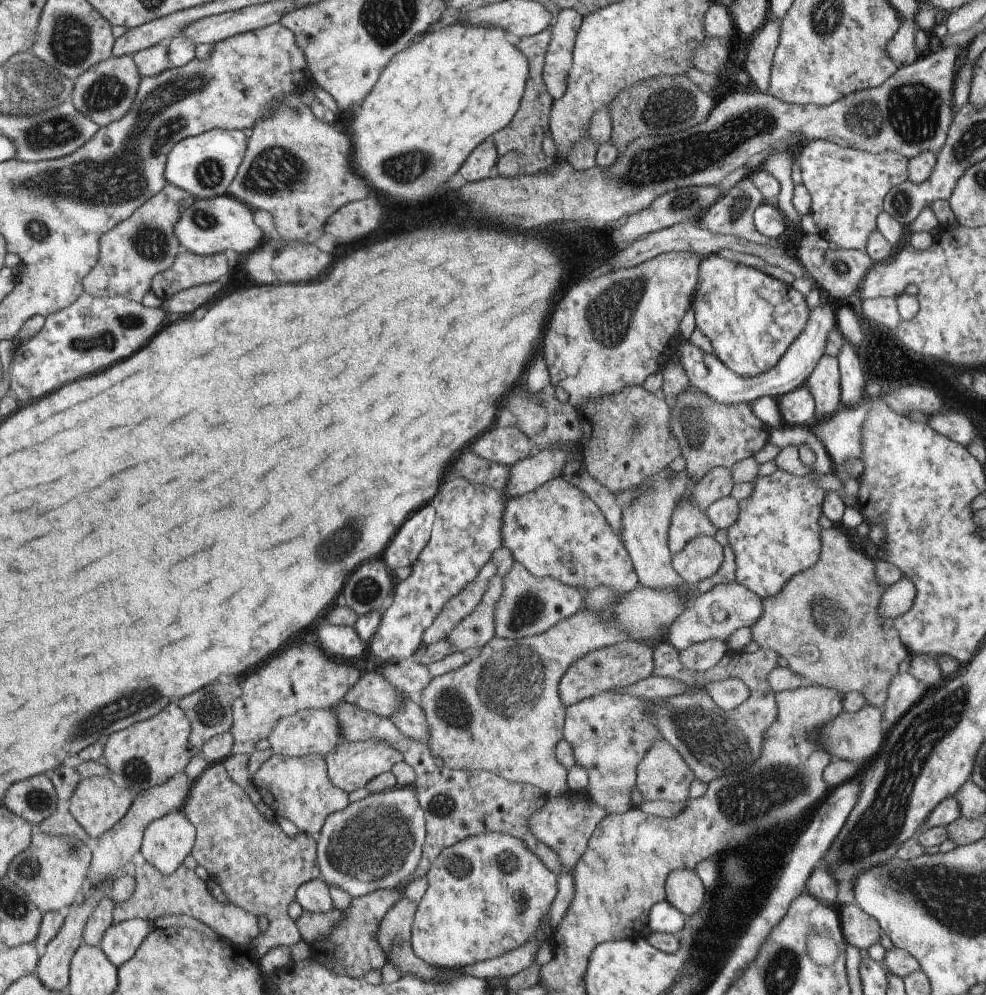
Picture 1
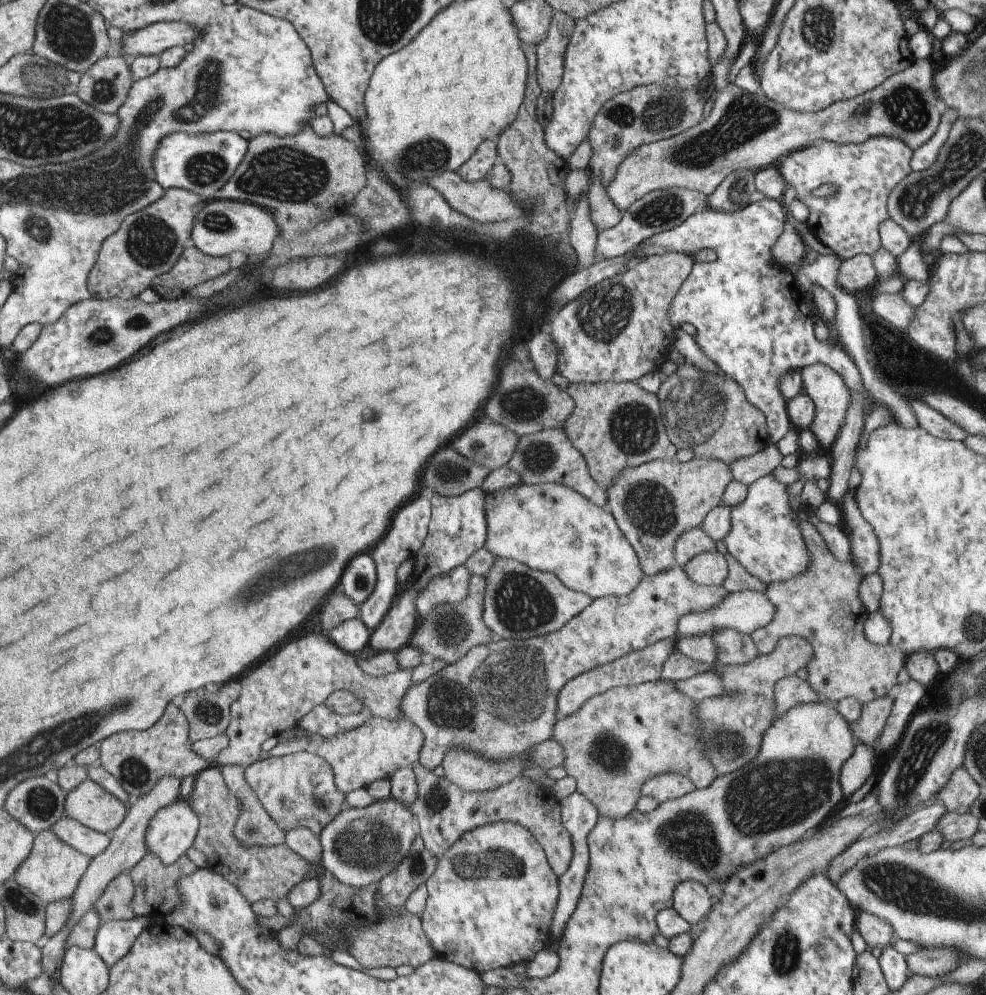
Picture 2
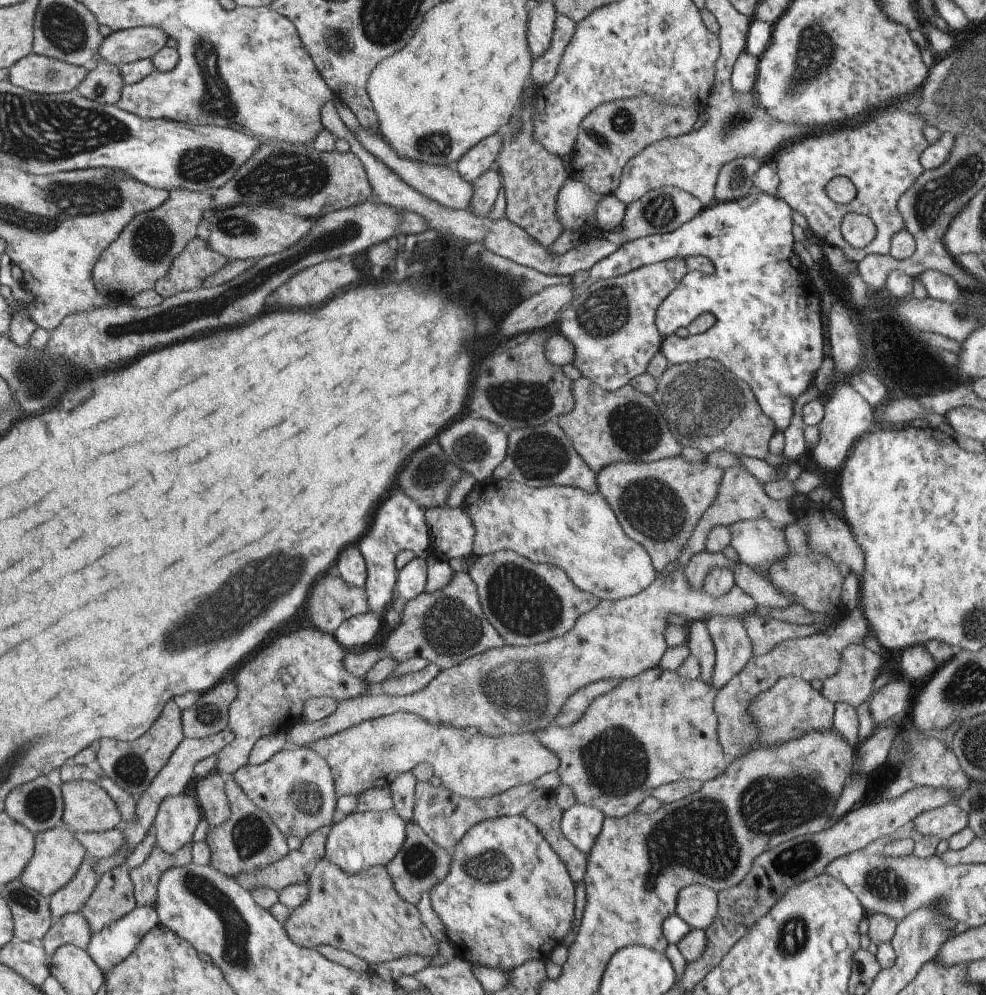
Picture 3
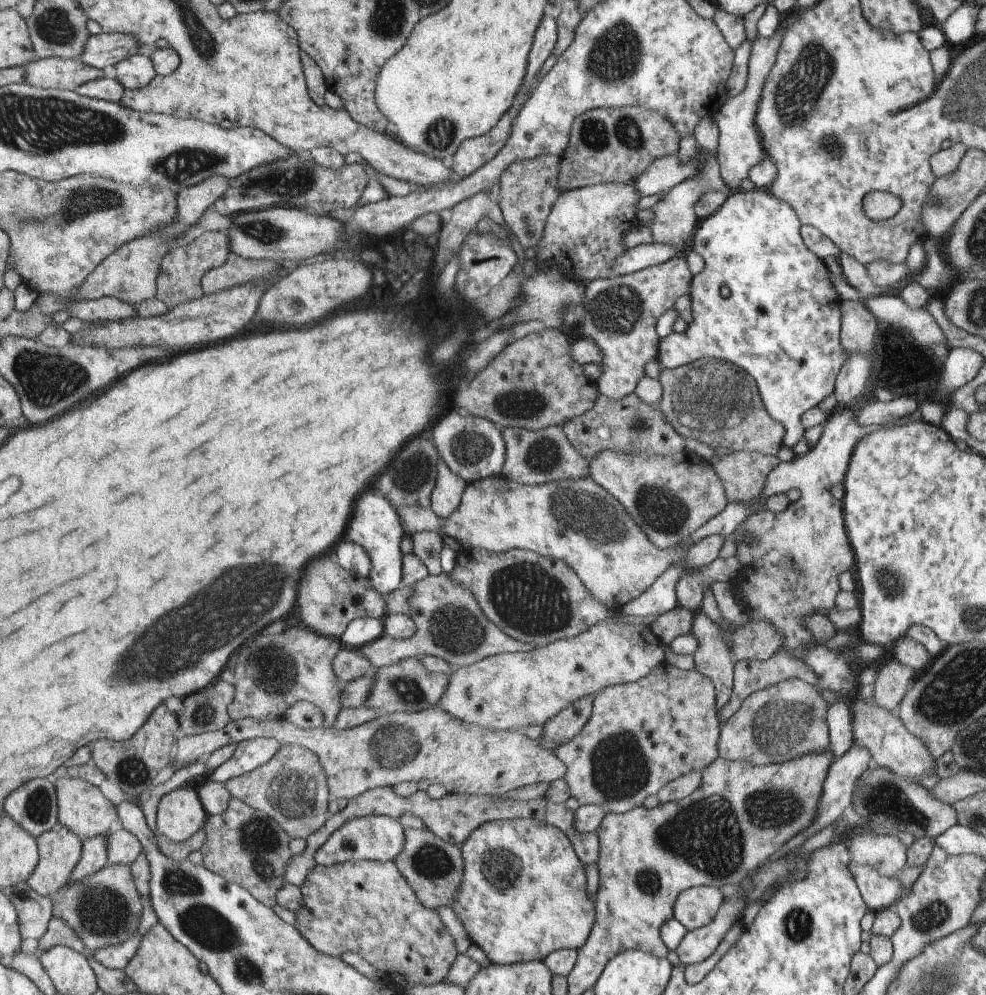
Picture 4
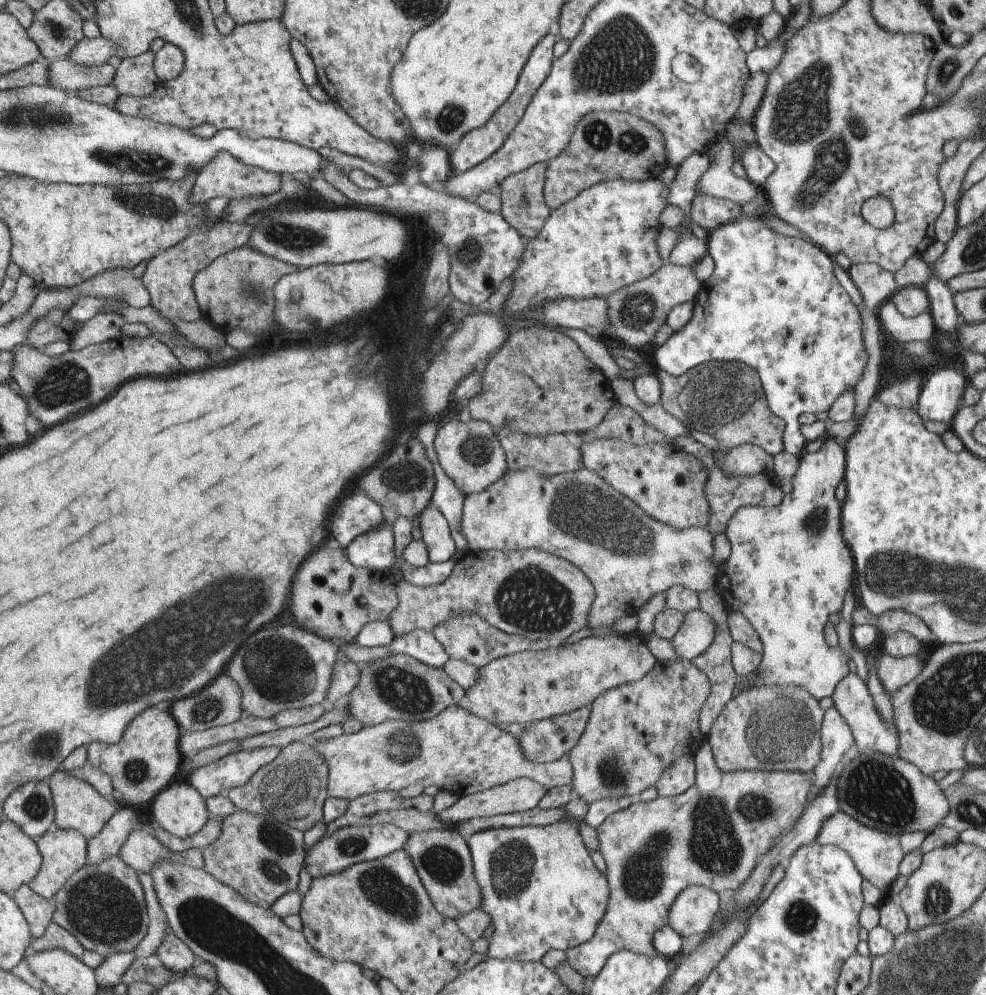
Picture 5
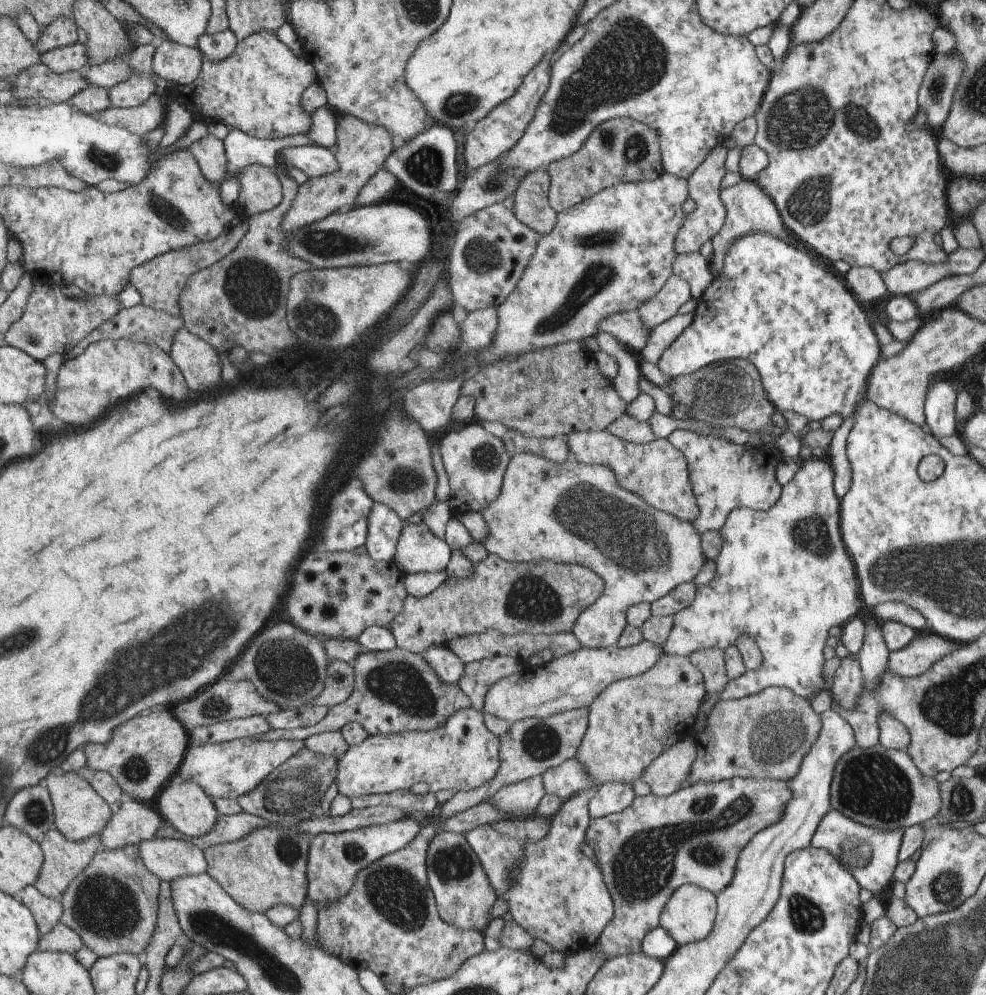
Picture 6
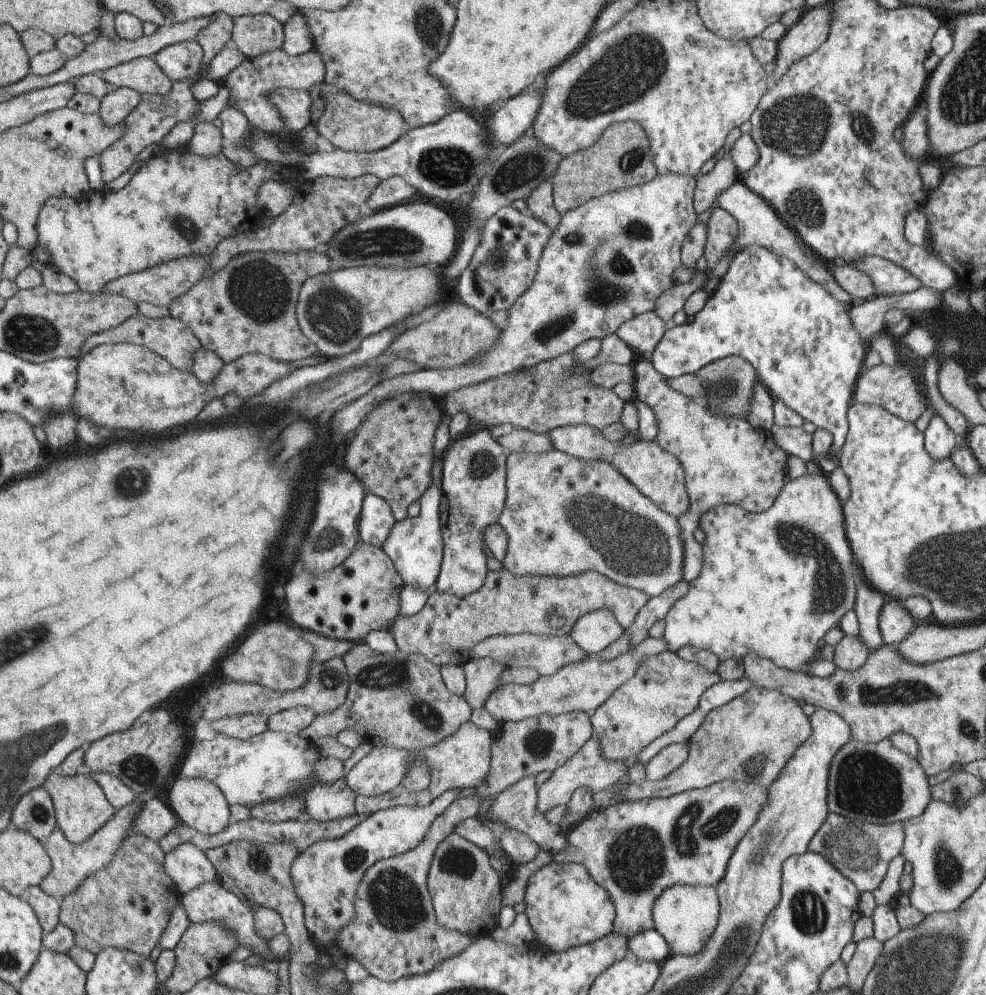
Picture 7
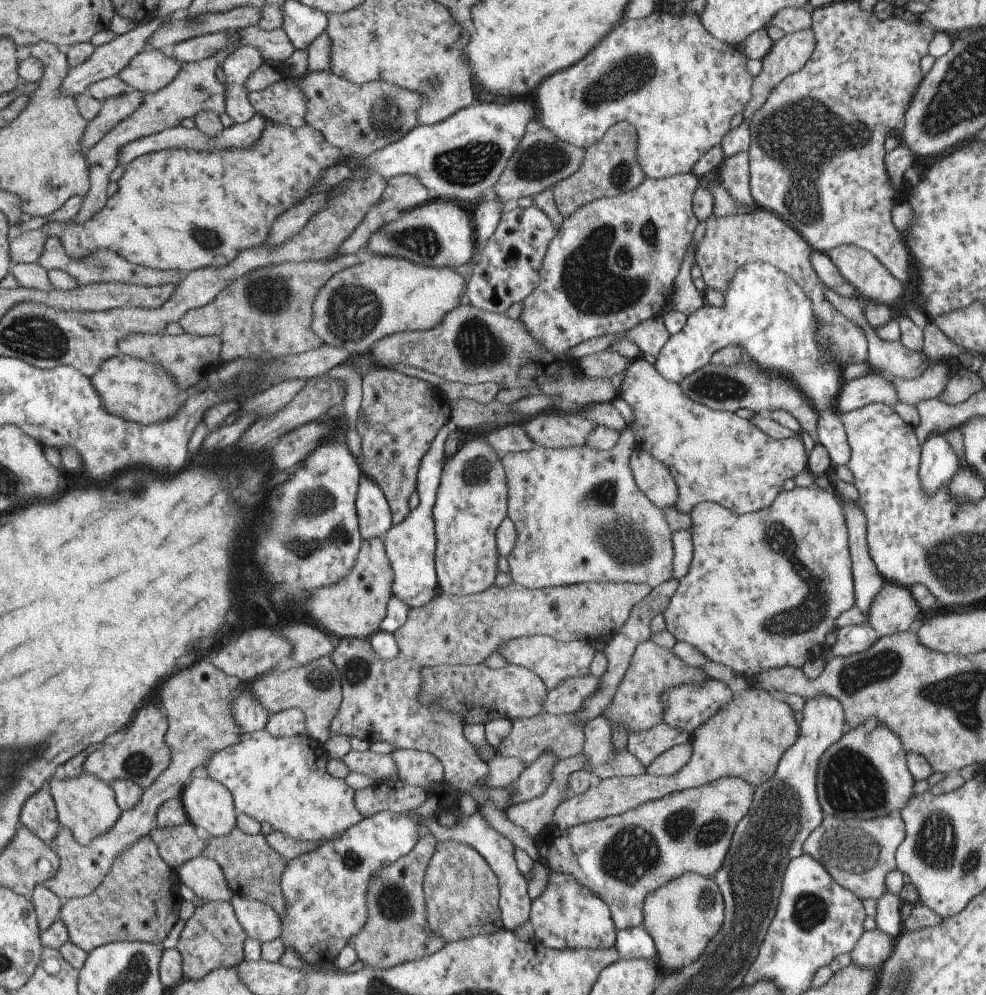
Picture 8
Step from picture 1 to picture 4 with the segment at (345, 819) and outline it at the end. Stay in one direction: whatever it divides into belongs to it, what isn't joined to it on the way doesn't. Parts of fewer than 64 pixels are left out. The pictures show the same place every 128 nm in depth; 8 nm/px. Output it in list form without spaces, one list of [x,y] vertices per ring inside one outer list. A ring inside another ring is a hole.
[[[381,815],[354,818],[334,830],[314,852],[314,863],[328,867],[334,864],[357,861],[393,861],[404,843],[402,824]]]

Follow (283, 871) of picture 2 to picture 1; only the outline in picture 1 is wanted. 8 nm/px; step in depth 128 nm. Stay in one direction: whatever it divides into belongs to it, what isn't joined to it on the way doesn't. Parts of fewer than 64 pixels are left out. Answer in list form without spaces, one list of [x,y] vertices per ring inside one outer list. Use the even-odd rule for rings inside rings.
[[[222,762],[207,764],[191,782],[181,812],[196,830],[190,854],[205,868],[209,878],[224,890],[228,902],[251,914],[265,915],[268,927],[249,946],[260,958],[270,948],[295,944],[301,938],[287,914],[296,888],[320,878],[316,859],[316,836],[300,832],[290,839],[273,823],[268,823],[225,772]]]

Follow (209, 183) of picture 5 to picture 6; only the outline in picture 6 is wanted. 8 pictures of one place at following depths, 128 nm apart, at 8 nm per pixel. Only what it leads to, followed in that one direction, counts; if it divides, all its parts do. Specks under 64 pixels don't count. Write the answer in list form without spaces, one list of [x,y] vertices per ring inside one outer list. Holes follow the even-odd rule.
[[[207,133],[200,140],[187,147],[184,154],[195,159],[202,177],[217,186],[226,173],[226,156],[222,142],[213,133]],[[249,165],[236,177],[240,186],[236,204],[248,217],[267,212],[281,202],[281,184],[274,169]]]

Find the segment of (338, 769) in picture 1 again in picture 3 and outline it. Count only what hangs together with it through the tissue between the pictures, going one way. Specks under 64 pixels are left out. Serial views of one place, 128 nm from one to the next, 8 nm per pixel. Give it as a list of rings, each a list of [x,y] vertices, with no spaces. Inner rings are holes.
[[[397,711],[388,715],[381,715],[380,717],[357,723],[356,725],[336,732],[331,736],[314,740],[313,742],[310,742],[307,747],[314,750],[317,754],[319,754],[319,756],[322,756],[325,759],[325,762],[330,770],[330,775],[332,776],[335,797],[340,797],[341,795],[358,795],[368,788],[389,786],[398,774],[409,773],[415,764],[423,763],[431,766],[432,774],[438,776],[441,780],[441,786],[445,787],[447,790],[450,790],[451,793],[456,793],[461,797],[478,799],[493,796],[494,794],[509,790],[510,788],[519,785],[532,783],[533,780],[537,780],[539,776],[543,776],[545,772],[553,772],[553,770],[557,770],[560,763],[558,758],[550,750],[547,750],[532,734],[512,734],[508,737],[497,738],[496,736],[493,737],[491,735],[481,734],[481,732],[469,730],[467,728],[462,729],[449,725],[432,725],[419,715],[406,713],[403,711]]]

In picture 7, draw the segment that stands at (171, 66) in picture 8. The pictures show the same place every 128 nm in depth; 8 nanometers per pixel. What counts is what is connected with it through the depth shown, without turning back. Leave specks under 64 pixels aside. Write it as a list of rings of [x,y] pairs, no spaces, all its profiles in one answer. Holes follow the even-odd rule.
[[[137,57],[97,74],[111,88],[127,87],[139,94],[153,93],[163,96],[171,86],[171,80],[162,73],[152,57]]]

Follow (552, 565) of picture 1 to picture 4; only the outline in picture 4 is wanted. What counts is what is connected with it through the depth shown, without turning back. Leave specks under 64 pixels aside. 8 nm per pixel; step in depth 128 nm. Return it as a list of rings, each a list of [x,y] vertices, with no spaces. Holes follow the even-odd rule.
[[[501,475],[485,477],[480,481],[467,482],[463,489],[460,503],[458,508],[446,517],[438,517],[430,507],[420,507],[419,505],[405,505],[398,506],[396,509],[397,516],[405,533],[412,535],[417,531],[438,531],[442,532],[445,539],[456,539],[460,542],[463,549],[479,549],[487,553],[500,553],[509,549],[525,549],[531,552],[540,554],[544,557],[551,557],[557,560],[562,560],[571,570],[580,578],[580,581],[585,585],[585,588],[593,595],[593,598],[601,605],[608,606],[609,612],[619,610],[624,604],[627,604],[630,600],[637,598],[640,594],[645,592],[649,586],[653,584],[653,581],[664,573],[671,565],[681,565],[683,574],[707,566],[710,562],[713,562],[718,556],[719,548],[723,542],[723,537],[719,535],[704,535],[694,543],[677,543],[676,545],[667,547],[666,549],[660,549],[656,547],[641,530],[640,526],[630,517],[630,514],[624,509],[624,506],[614,497],[611,496],[604,488],[601,488],[591,477],[587,475],[582,479],[567,479],[560,481],[549,481],[540,485],[524,485],[515,481],[510,481]]]

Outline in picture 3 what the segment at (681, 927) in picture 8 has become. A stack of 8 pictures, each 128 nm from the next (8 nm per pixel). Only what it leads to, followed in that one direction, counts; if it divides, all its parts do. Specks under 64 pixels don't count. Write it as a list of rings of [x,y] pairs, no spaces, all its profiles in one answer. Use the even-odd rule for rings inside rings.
[[[692,884],[678,892],[674,913],[692,930],[704,931],[717,910],[717,892],[705,885]]]

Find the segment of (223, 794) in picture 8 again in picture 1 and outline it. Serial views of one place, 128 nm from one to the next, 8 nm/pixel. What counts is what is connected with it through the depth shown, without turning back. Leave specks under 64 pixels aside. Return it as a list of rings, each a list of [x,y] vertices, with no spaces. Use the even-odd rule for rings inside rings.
[[[175,809],[144,828],[138,852],[161,875],[171,875],[190,854],[195,837],[193,823],[180,809]]]

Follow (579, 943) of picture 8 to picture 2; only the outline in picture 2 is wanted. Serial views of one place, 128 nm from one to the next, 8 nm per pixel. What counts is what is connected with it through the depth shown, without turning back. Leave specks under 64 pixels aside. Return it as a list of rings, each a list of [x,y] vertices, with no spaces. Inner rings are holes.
[[[497,821],[475,827],[464,832],[440,857],[433,874],[425,882],[427,898],[424,902],[420,923],[426,936],[426,941],[437,952],[434,956],[443,958],[453,964],[477,973],[496,968],[506,968],[516,963],[528,963],[539,950],[549,948],[550,944],[550,921],[556,908],[558,897],[558,877],[551,870],[548,860],[544,855],[541,845],[533,838],[533,835],[515,821]]]

